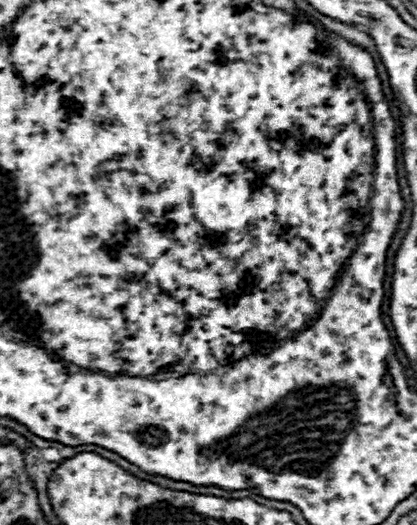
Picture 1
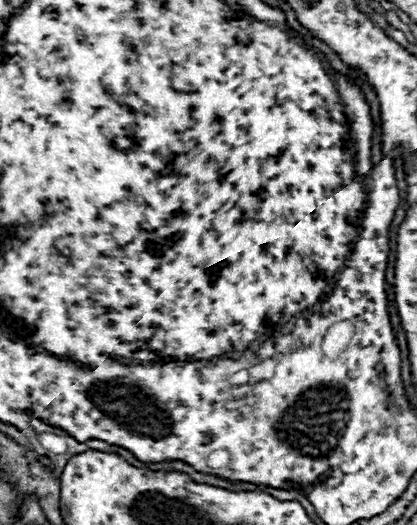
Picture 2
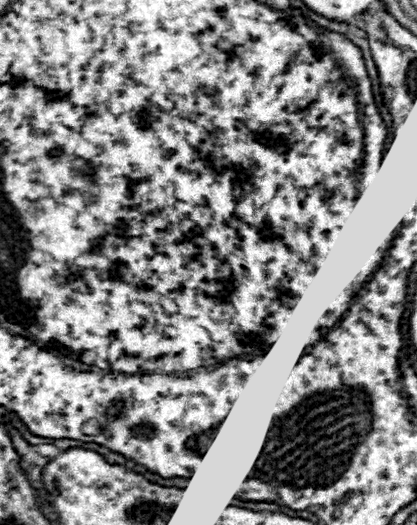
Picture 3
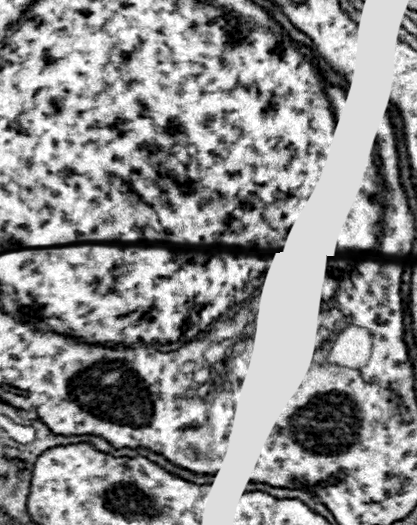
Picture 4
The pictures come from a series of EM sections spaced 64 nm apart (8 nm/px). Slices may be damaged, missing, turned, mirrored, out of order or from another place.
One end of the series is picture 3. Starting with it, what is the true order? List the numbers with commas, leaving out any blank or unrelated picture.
3, 1, 2, 4

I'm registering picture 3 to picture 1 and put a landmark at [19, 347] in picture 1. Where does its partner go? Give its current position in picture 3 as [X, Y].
[13, 336]

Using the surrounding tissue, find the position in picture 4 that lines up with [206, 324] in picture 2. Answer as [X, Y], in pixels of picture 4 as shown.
[182, 308]

